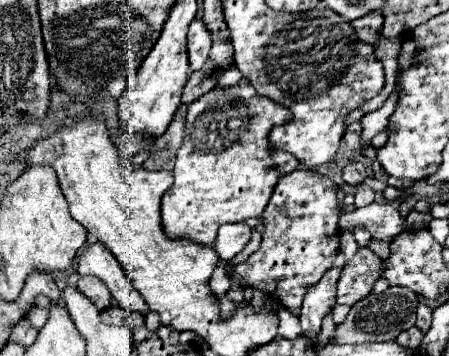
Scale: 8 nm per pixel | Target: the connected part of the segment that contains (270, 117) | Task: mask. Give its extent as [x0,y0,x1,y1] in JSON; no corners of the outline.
[162,82,290,246]

